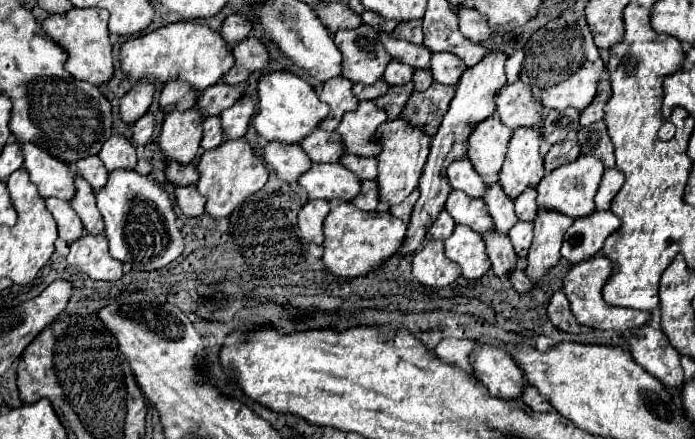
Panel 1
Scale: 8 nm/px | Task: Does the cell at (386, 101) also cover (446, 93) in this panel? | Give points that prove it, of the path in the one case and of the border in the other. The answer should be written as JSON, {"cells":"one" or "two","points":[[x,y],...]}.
{"cells":"two","points":[[400,116],[402,114],[402,111],[404,110],[404,107],[406,106],[406,103],[408,102],[408,99],[410,98],[410,95],[415,90]]}

